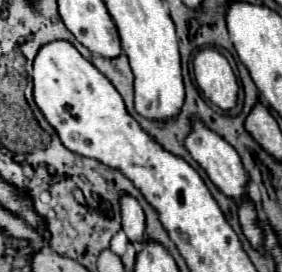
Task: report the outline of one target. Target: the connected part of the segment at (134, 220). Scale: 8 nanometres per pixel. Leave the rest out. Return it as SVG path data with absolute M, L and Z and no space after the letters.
M124 194L120 198L120 214L122 214L122 230L126 232L130 242L142 240L144 238L144 230L146 230L146 220L144 220L144 212L140 202L130 196Z

